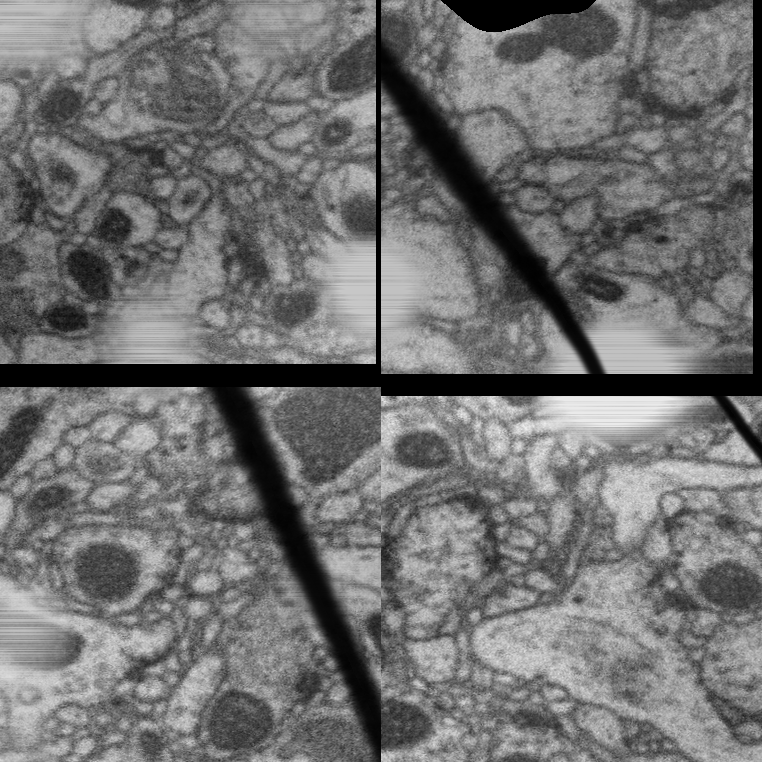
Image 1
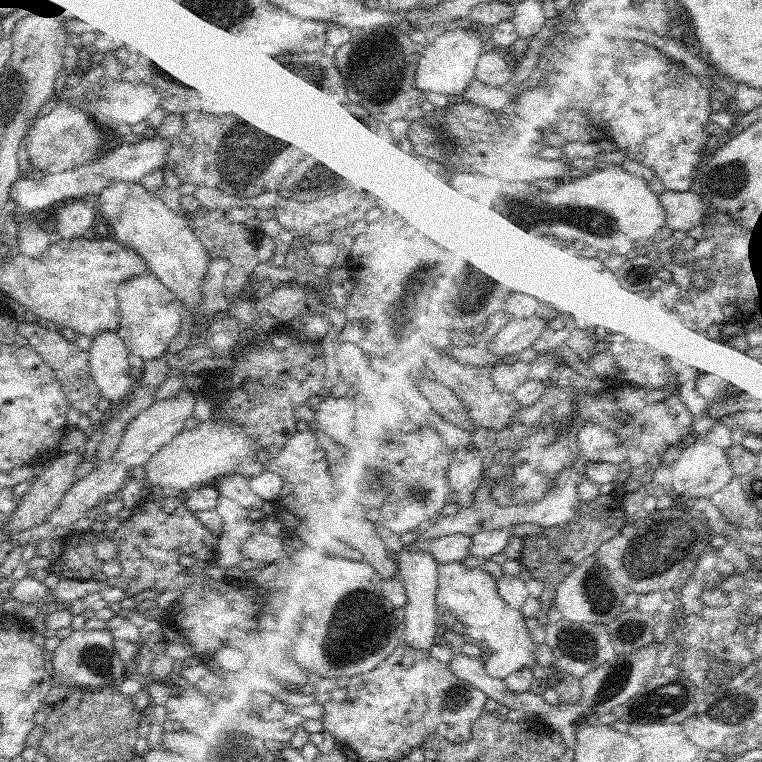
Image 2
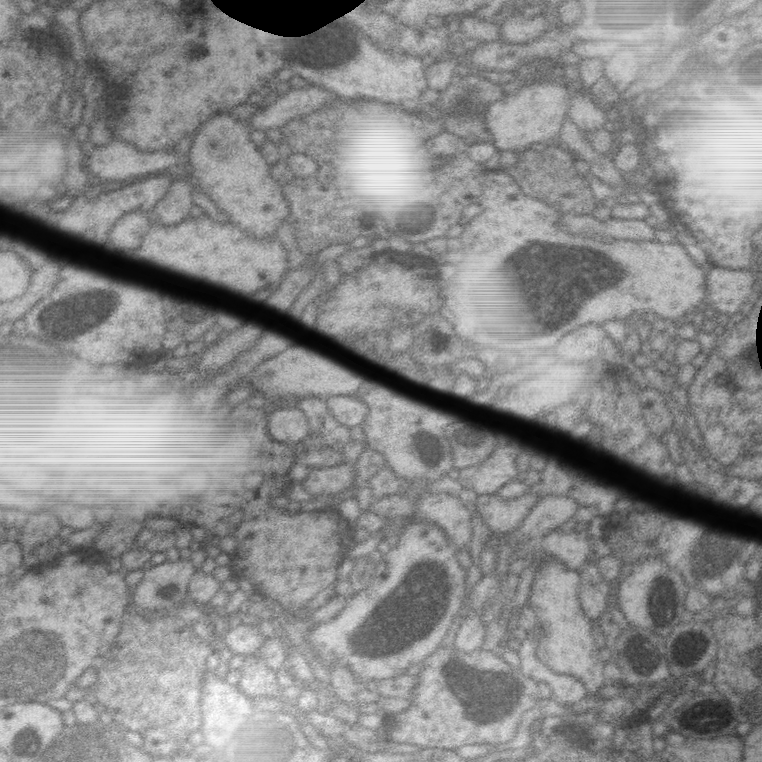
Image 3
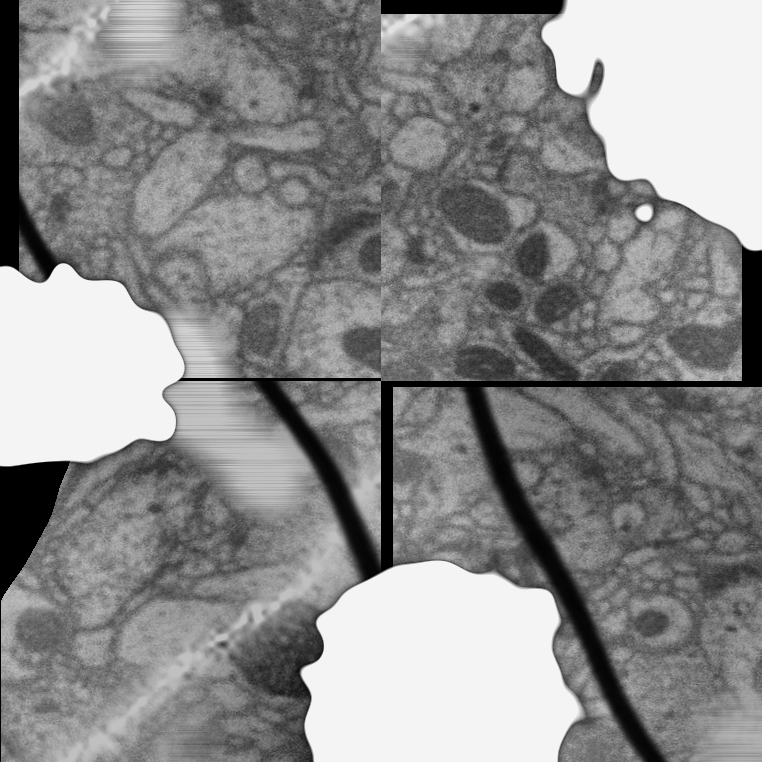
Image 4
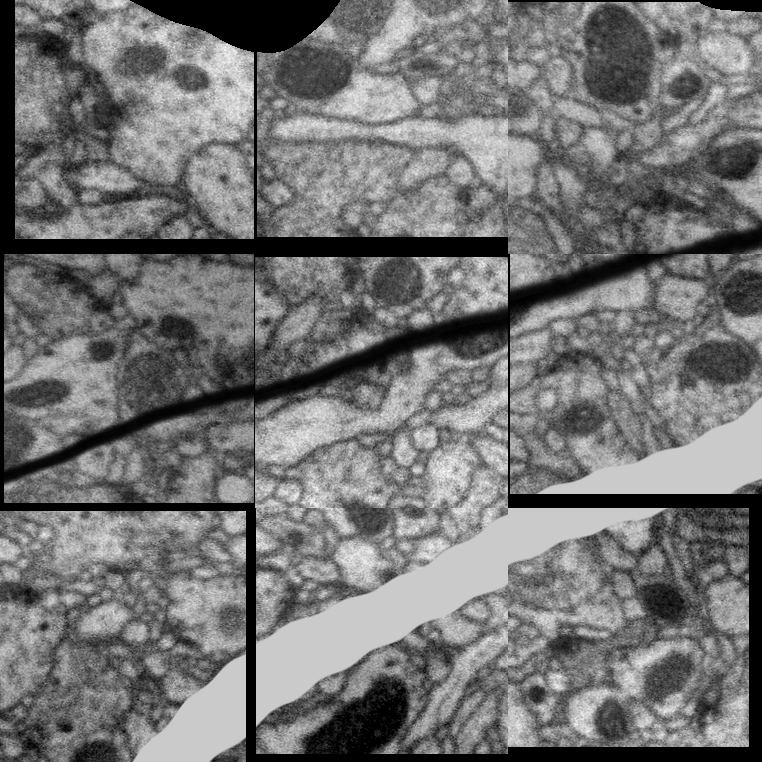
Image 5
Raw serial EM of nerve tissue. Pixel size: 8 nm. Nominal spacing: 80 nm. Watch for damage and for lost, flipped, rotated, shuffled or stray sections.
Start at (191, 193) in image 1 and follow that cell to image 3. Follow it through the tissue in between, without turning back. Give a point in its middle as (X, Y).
(594, 593)

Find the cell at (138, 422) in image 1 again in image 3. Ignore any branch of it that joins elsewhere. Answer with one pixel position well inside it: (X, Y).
(289, 425)

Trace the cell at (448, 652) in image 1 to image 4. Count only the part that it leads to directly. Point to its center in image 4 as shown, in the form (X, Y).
(91, 649)

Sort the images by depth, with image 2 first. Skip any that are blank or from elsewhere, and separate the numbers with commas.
2, 4, 3, 5, 1

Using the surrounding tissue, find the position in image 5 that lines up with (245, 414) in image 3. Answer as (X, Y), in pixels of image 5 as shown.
(195, 475)

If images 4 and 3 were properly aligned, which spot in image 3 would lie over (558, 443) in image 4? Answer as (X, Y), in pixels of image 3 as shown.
(262, 399)

